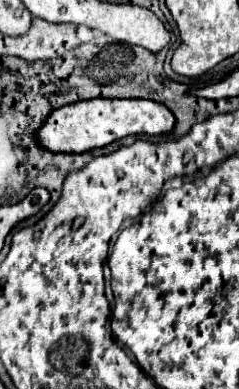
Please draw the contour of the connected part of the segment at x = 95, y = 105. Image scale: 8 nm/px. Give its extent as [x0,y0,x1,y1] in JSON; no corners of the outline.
[38,99,176,153]

